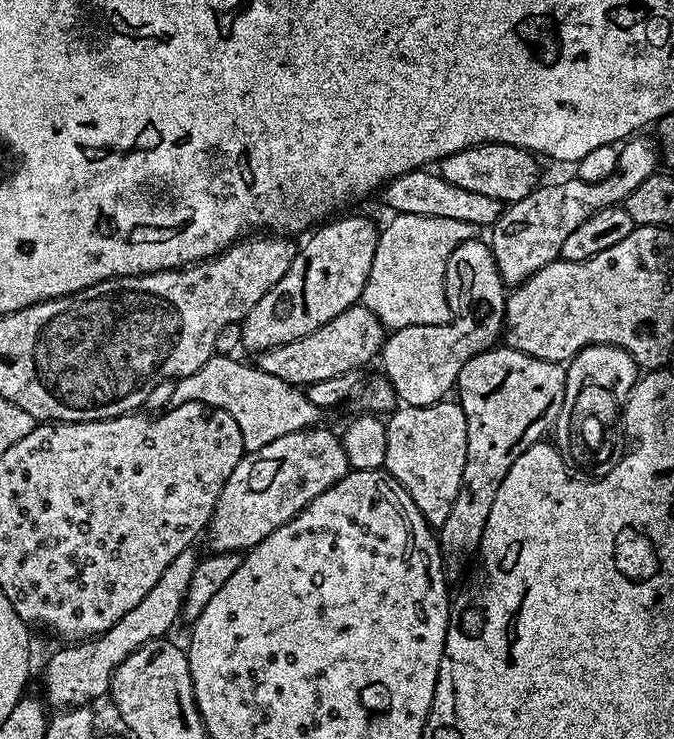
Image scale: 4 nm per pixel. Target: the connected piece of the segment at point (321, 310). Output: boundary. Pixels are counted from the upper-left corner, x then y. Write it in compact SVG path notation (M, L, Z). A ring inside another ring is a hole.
M364 216L336 219L321 223L307 237L309 240L299 245L290 270L278 278L270 291L262 294L258 306L254 306L240 324L241 345L245 349L248 347L252 354L306 338L306 334L318 330L322 324L330 322L330 318L338 318L342 310L363 297L374 250L380 241L377 225L372 225Z

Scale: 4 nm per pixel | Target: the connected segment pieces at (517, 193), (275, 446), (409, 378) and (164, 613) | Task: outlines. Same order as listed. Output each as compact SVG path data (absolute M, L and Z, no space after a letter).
M475 144L439 161L438 175L446 178L450 186L462 186L462 190L475 190L478 194L486 194L486 198L494 198L509 205L526 198L526 194L540 187L542 177L539 162L541 163L533 153L518 146Z
M324 427L304 428L274 439L260 450L245 452L234 466L234 474L226 478L208 522L206 537L213 553L247 552L349 472L343 439Z
M483 239L462 242L450 254L446 262L444 285L446 286L446 302L450 306L451 320L438 326L406 326L387 333L384 346L380 350L378 364L381 364L383 375L387 376L396 392L396 399L401 405L409 408L430 406L441 403L444 396L456 387L456 375L479 352L487 352L501 339L504 330L504 306L506 303L506 286L500 275L494 270L496 263L492 257L492 249Z
M189 550L178 554L166 570L162 570L162 578L134 606L134 610L129 610L127 614L122 614L114 626L110 626L99 636L85 639L83 642L72 642L69 648L60 648L48 660L48 665L44 668L44 693L43 699L49 705L53 704L53 709L63 710L66 708L78 708L91 705L91 700L96 700L100 695L109 691L112 675L120 663L124 661L130 653L138 650L151 640L159 640L169 635L168 631L175 626L176 620L181 619L180 611L186 598L186 590L190 586L190 580L194 578L196 570L197 553Z

